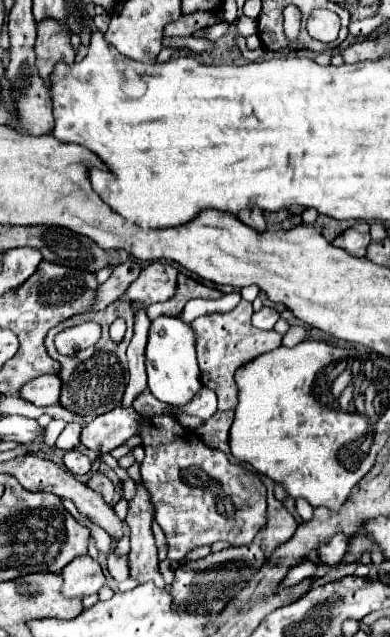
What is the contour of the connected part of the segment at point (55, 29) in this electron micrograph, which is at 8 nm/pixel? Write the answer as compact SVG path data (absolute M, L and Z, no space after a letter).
M45 18L37 24L37 42L35 42L35 54L37 54L37 68L41 78L49 84L49 74L55 66L55 62L75 60L75 50L71 46L71 32L69 28L61 26L53 18Z

